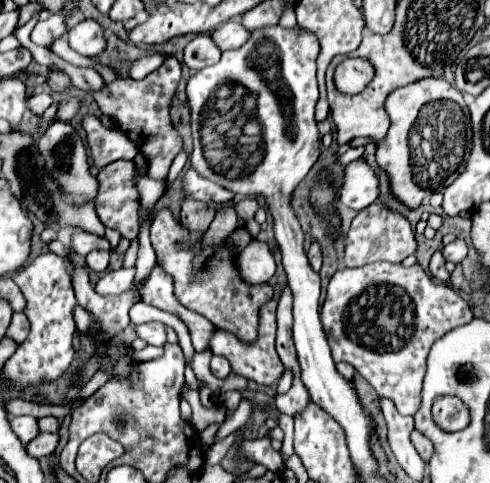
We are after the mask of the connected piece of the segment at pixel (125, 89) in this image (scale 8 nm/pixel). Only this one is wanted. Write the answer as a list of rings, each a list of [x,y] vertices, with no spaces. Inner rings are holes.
[[[166,56],[164,64],[142,80],[122,78],[122,80],[106,84],[100,92],[90,92],[94,96],[94,100],[98,102],[102,114],[112,118],[114,126],[120,132],[124,132],[132,142],[136,142],[140,154],[148,162],[148,174],[156,180],[166,178],[166,174],[172,166],[172,160],[176,158],[178,152],[184,150],[182,136],[176,130],[172,114],[170,114],[172,98],[176,96],[180,76],[182,76],[180,60],[174,56]]]

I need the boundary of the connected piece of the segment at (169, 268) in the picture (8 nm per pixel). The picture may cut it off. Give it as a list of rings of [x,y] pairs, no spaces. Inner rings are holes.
[[[162,208],[156,212],[150,224],[150,240],[156,252],[156,264],[168,272],[174,280],[176,300],[184,304],[188,310],[194,310],[208,318],[216,328],[232,332],[242,344],[256,342],[258,324],[260,324],[260,308],[274,298],[274,288],[270,284],[248,284],[238,272],[238,256],[228,248],[228,244],[214,246],[212,252],[202,262],[202,268],[194,272],[192,260],[202,252],[202,240],[194,242],[188,228],[172,214],[170,208]]]

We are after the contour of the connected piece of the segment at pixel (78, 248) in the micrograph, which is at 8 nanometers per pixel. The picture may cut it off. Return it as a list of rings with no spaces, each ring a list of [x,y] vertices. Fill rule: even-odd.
[[[76,230],[72,234],[72,250],[78,254],[78,256],[86,256],[88,252],[92,250],[112,250],[110,246],[110,240],[106,236],[96,236],[96,234],[90,234],[90,232],[84,232],[84,230]]]

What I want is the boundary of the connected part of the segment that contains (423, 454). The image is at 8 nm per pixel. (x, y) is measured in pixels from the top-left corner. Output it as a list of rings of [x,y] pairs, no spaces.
[[[414,434],[414,436],[412,436],[412,444],[416,446],[420,458],[422,458],[424,462],[428,462],[430,456],[432,456],[432,452],[434,452],[434,450],[432,450],[432,442],[430,442],[426,436],[422,436],[422,434]]]

